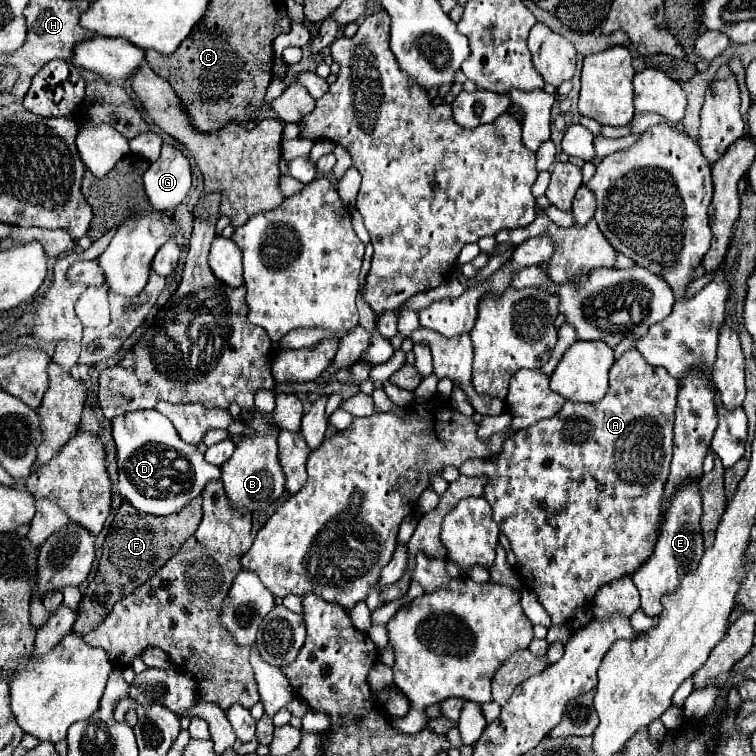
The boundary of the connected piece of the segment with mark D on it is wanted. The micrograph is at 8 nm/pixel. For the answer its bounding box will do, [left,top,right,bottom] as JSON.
[112,409,220,515]

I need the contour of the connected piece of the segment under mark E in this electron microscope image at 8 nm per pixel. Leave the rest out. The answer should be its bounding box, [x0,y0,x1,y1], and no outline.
[632,479,704,615]

